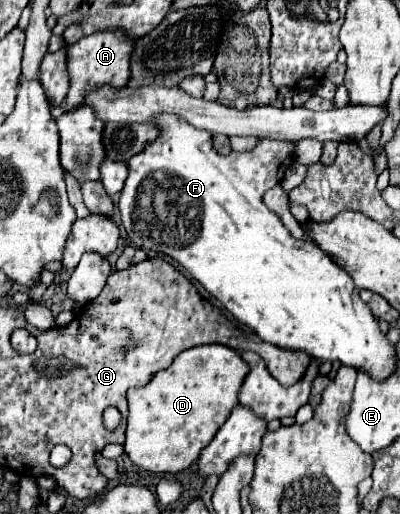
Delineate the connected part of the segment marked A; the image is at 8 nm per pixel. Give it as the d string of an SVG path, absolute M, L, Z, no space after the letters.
M99 31L79 39L73 45L65 45L67 71L69 71L69 91L65 95L65 111L81 107L83 105L81 99L85 99L85 95L93 91L93 87L103 87L103 85L111 85L117 89L125 87L129 79L129 59L133 45L135 41L129 39L125 33L121 35L121 31Z

